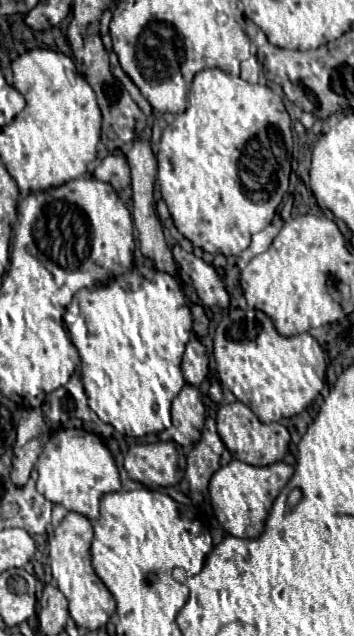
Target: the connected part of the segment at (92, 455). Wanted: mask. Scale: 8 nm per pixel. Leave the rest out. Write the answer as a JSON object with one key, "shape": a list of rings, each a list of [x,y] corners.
{"shape":[[[56,429],[38,457],[36,489],[48,501],[64,505],[68,511],[76,511],[88,519],[96,519],[100,497],[120,491],[122,483],[112,453],[96,433],[86,429]]]}

